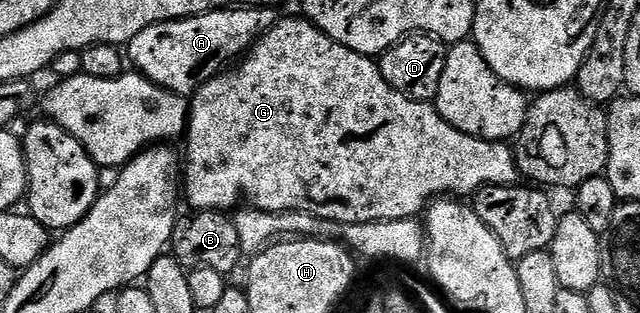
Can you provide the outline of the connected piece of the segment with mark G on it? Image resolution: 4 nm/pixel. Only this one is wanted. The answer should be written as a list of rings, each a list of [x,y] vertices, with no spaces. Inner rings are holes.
[[[283,18],[277,22],[276,26],[271,31],[265,32],[265,35],[257,41],[256,46],[243,56],[239,66],[235,69],[225,70],[214,79],[209,79],[196,92],[190,103],[190,118],[186,132],[186,140],[188,139],[186,155],[358,155],[360,157],[358,161],[364,163],[360,169],[360,177],[364,177],[364,185],[366,185],[366,193],[368,193],[366,195],[368,211],[366,213],[360,211],[360,217],[374,215],[381,221],[411,219],[419,216],[429,204],[441,197],[464,197],[460,195],[472,197],[482,187],[510,187],[517,182],[516,157],[513,148],[507,142],[463,135],[461,131],[454,129],[454,125],[450,125],[440,116],[439,111],[431,102],[410,99],[407,95],[398,93],[391,87],[386,81],[386,77],[382,77],[380,64],[375,58],[359,55],[346,49],[346,45],[334,41],[329,35],[319,31],[313,23],[308,22],[307,18],[299,18],[286,20]]]

